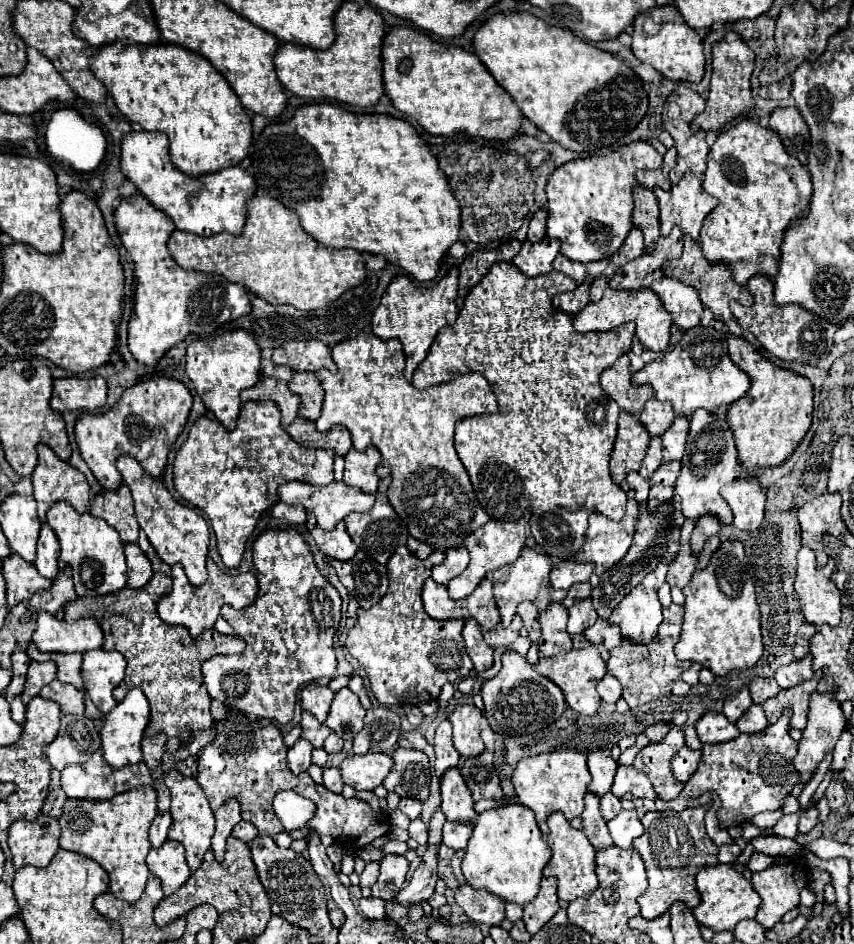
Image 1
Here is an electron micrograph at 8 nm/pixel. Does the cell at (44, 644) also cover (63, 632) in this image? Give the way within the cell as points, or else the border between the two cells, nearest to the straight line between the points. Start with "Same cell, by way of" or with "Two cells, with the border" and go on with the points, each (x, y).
Same cell, by way of (53, 645)

